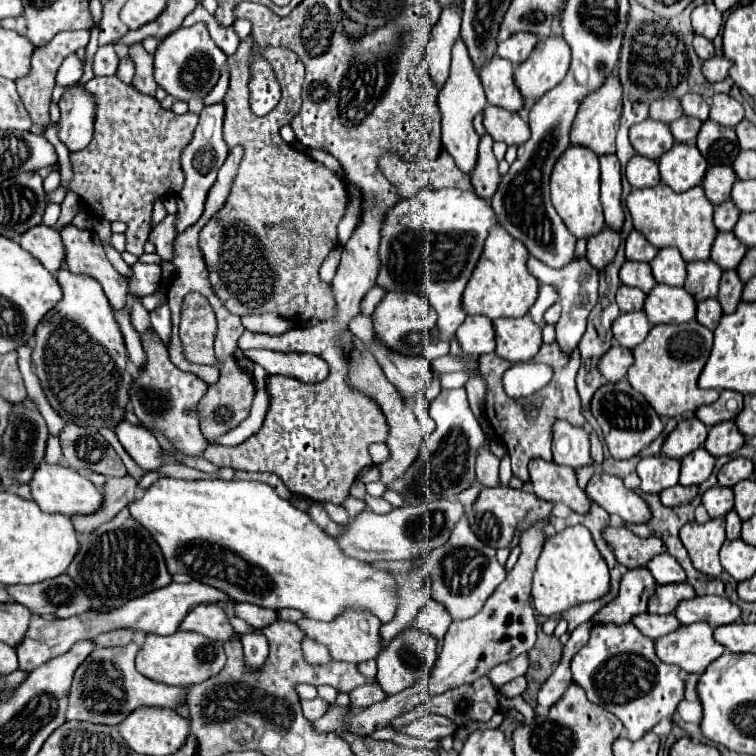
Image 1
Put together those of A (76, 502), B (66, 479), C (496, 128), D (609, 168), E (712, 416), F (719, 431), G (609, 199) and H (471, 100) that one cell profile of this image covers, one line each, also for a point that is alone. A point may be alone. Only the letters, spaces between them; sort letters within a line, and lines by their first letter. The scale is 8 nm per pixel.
A B
C
D G
E
F
H

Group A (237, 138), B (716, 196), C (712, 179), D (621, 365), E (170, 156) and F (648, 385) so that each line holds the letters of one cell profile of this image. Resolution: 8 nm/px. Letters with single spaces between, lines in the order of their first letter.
A
B C
D
E
F

